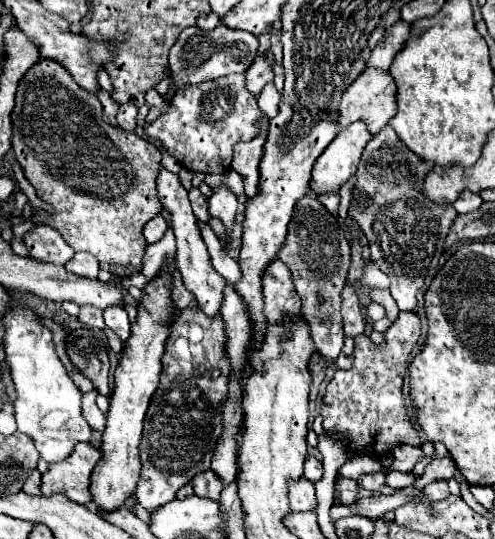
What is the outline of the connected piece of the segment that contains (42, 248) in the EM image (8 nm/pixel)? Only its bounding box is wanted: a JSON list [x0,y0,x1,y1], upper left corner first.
[25,224,75,264]

